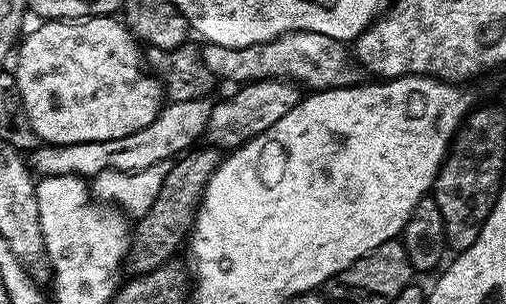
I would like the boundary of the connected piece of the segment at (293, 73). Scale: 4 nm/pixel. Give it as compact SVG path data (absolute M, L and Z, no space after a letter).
M289 32L275 40L243 48L204 44L200 53L202 61L217 79L233 81L235 85L264 80L292 80L304 88L307 86L318 91L343 88L344 85L356 84L359 79L358 68L351 62L346 44L319 32Z

